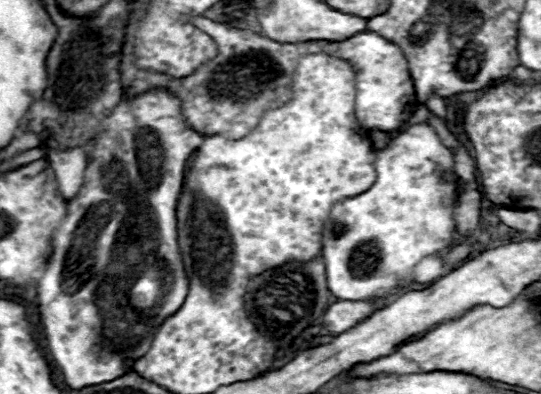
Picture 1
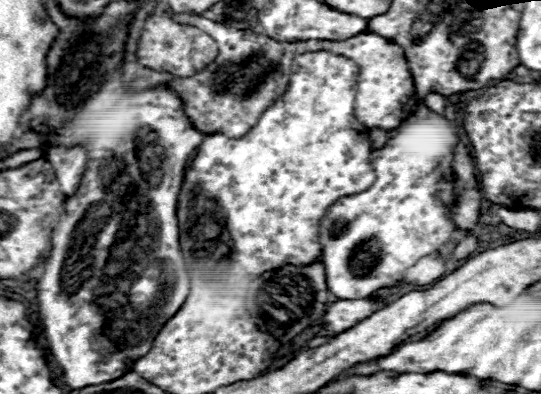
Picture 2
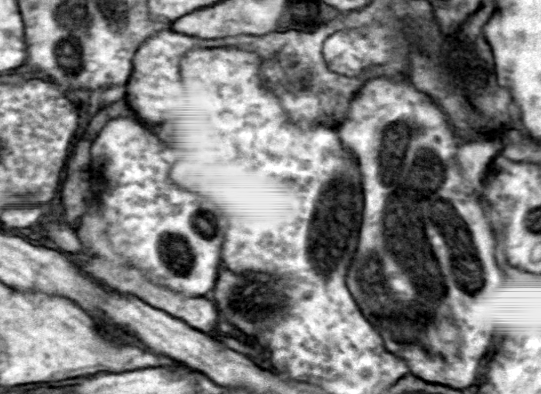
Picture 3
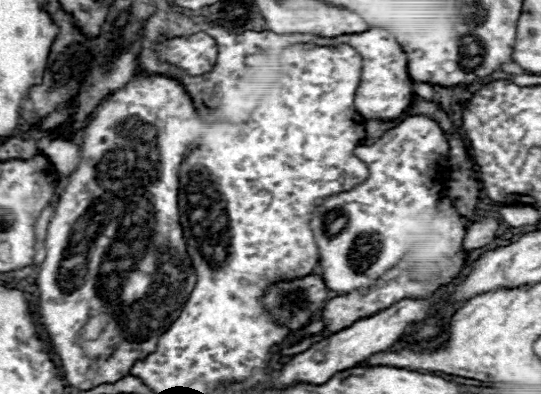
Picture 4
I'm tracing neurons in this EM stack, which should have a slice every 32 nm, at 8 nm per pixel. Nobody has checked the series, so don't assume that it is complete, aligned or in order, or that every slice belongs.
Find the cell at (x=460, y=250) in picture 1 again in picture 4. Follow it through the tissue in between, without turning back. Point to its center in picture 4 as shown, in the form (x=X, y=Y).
(x=479, y=234)

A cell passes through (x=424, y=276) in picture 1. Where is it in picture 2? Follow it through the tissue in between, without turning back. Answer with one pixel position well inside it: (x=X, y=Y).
(x=429, y=270)

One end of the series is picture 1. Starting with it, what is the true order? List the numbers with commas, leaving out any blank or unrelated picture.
1, 2, 3, 4

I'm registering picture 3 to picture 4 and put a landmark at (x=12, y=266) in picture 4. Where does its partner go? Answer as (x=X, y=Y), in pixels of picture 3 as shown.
(x=528, y=266)

